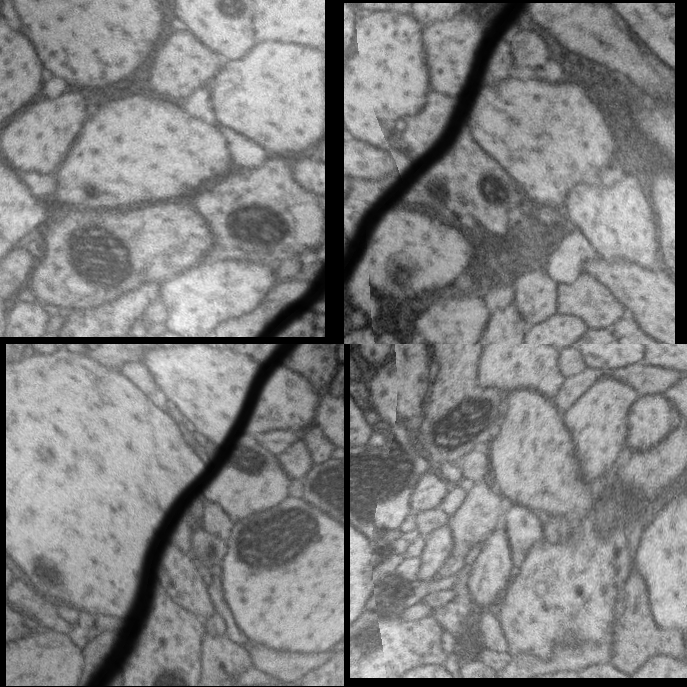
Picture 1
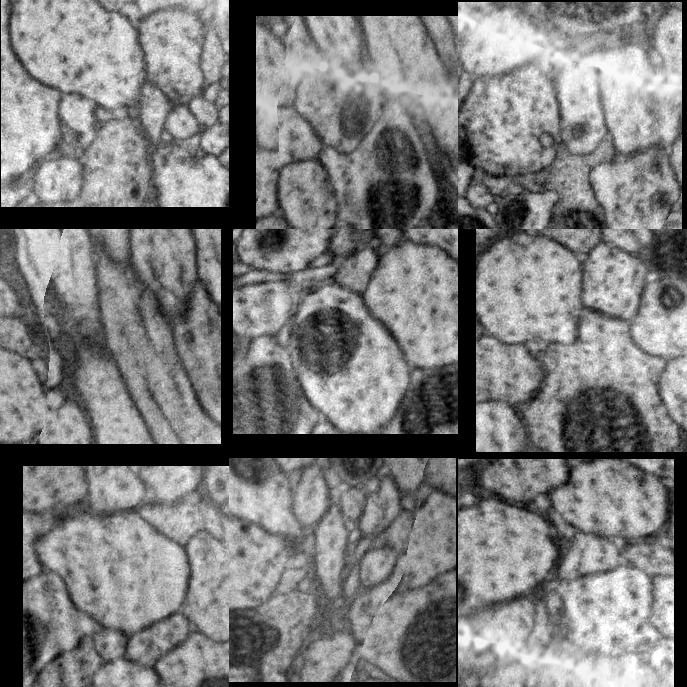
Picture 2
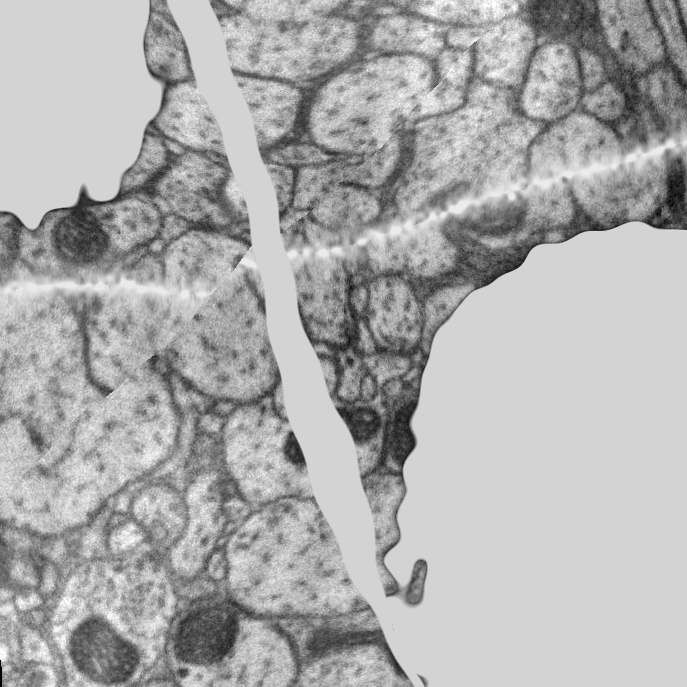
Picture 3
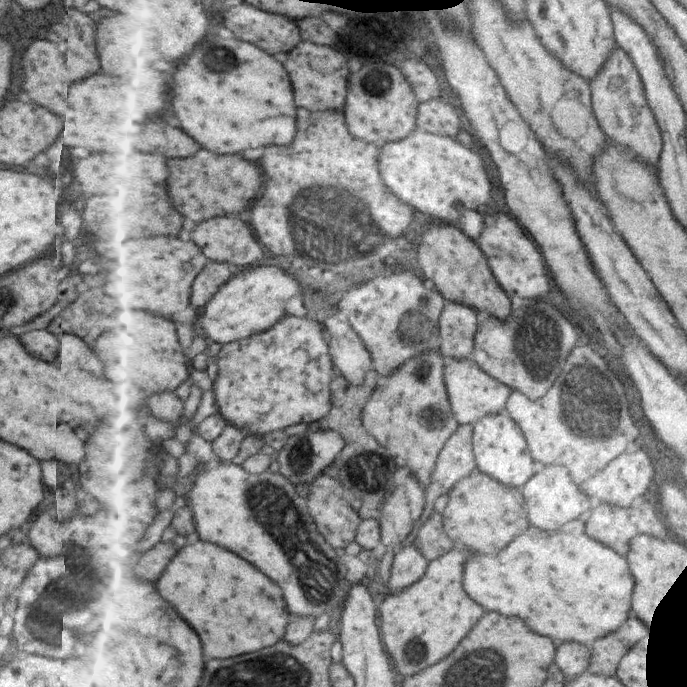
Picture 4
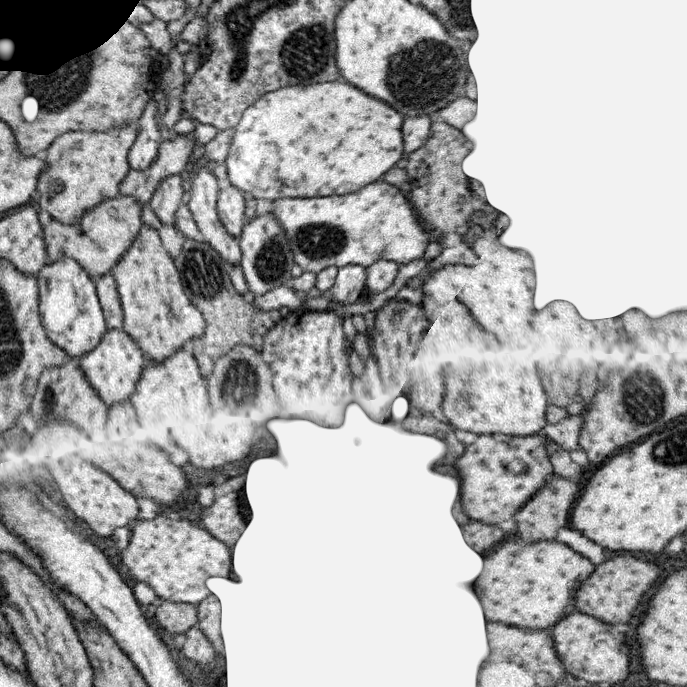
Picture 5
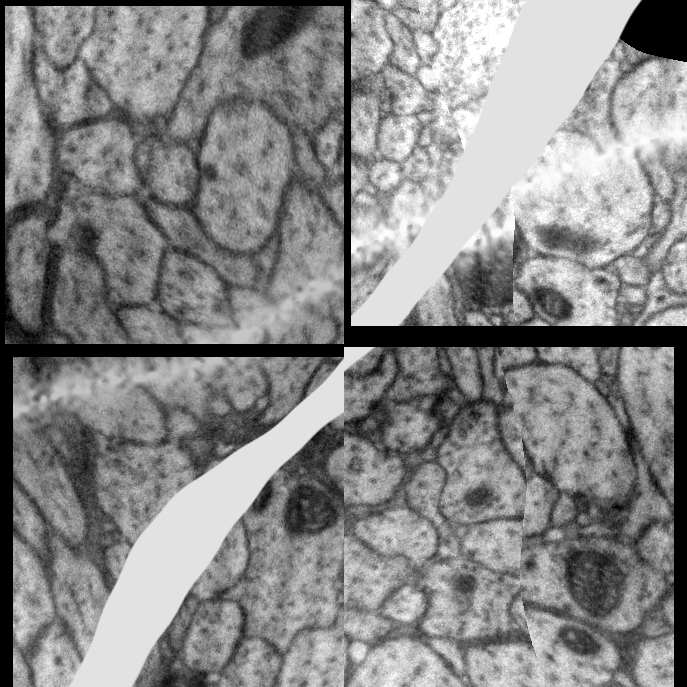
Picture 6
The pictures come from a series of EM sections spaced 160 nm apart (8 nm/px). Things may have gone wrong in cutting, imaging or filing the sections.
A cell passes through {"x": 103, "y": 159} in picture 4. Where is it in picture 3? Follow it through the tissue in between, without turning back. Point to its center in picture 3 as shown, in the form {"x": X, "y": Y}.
{"x": 190, "y": 189}

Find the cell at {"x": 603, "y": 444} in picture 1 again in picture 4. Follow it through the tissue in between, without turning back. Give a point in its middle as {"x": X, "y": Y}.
{"x": 420, "y": 626}

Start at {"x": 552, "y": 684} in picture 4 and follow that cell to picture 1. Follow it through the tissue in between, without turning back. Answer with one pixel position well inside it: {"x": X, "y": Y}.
{"x": 636, "y": 637}

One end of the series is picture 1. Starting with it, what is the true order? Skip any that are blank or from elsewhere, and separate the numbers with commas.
1, 6, 3, 5, 2, 4

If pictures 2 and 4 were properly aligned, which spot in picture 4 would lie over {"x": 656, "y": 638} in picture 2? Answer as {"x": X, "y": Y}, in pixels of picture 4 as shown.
{"x": 196, "y": 226}

